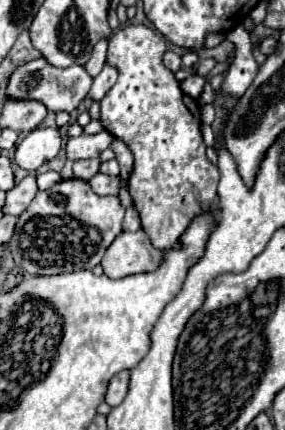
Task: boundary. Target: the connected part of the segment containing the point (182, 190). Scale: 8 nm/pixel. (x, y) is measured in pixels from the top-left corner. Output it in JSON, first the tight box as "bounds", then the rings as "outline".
{"bounds":[99,25,219,249],"outline":[[[125,25],[117,33],[111,35],[109,49],[107,49],[107,63],[117,67],[117,83],[99,103],[101,107],[101,125],[113,137],[121,139],[135,157],[133,171],[129,175],[129,193],[133,199],[135,209],[139,211],[143,231],[147,233],[149,241],[157,249],[169,249],[179,245],[181,233],[187,229],[191,219],[203,213],[211,199],[215,199],[215,189],[219,181],[219,171],[215,165],[207,161],[205,143],[201,139],[201,113],[199,103],[185,95],[179,87],[175,75],[163,65],[163,55],[167,51],[167,43],[161,39],[163,35],[155,33],[145,25]]]}

